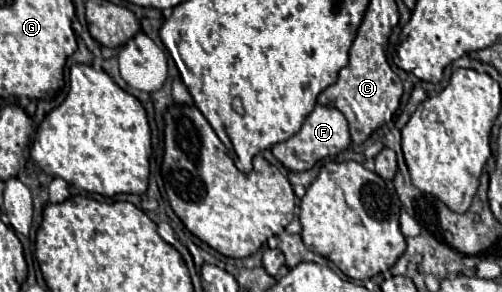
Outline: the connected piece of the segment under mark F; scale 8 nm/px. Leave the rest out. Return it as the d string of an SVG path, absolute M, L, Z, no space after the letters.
M315 105L315 109L305 117L303 127L299 133L295 133L291 139L277 143L273 147L273 155L289 169L289 171L307 171L311 169L319 159L329 157L329 155L337 155L341 151L345 151L351 143L351 135L349 135L349 127L347 127L347 119L343 117L343 113L335 107L327 107L327 105Z

